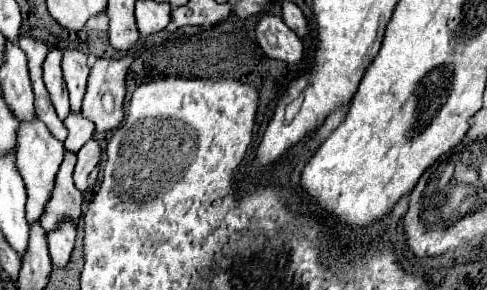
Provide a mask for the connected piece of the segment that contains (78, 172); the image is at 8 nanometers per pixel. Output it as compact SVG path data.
M90 138L88 144L84 144L76 156L78 156L78 162L74 168L74 182L76 182L76 188L84 192L92 188L96 182L98 164L100 164L100 144L94 138Z

